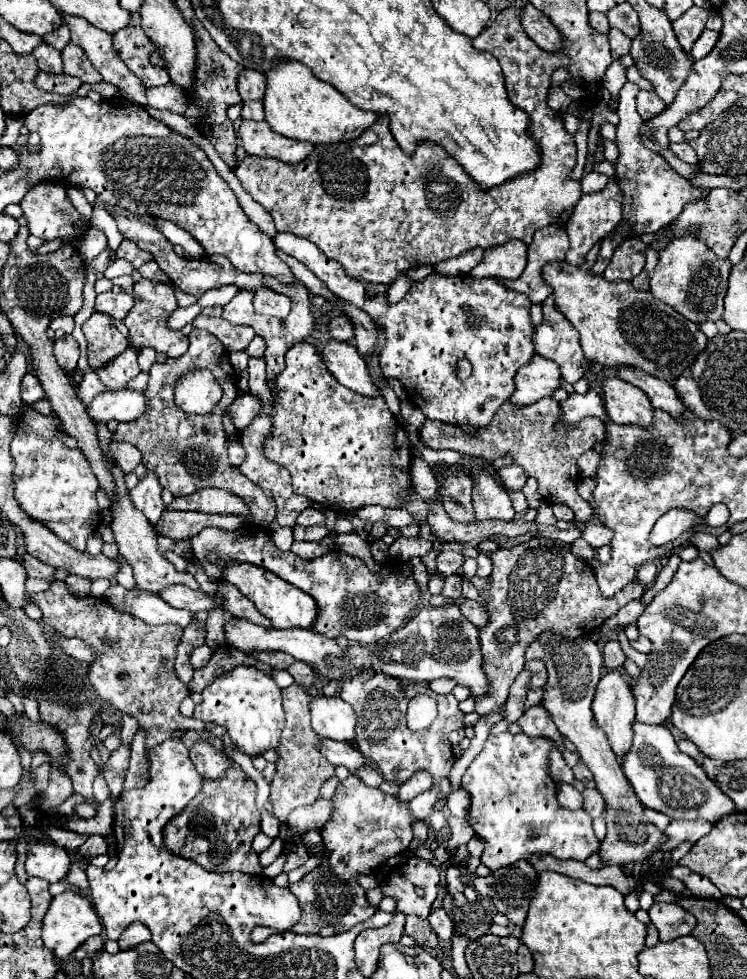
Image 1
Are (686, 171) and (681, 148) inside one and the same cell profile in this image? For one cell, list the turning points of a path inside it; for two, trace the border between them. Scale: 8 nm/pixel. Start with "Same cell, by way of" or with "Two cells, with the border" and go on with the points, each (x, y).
Two cells, with the border (669, 148), (674, 152), (674, 155), (676, 155), (678, 159), (684, 161), (684, 163), (699, 164)

